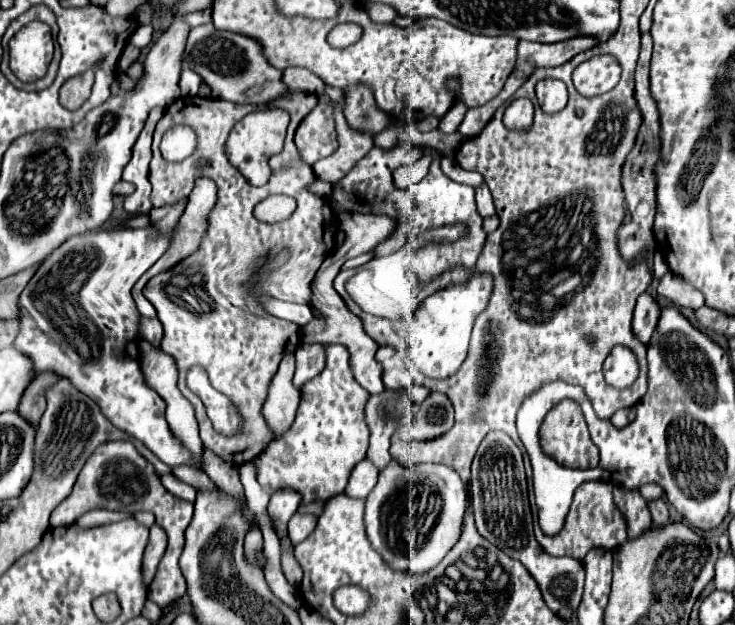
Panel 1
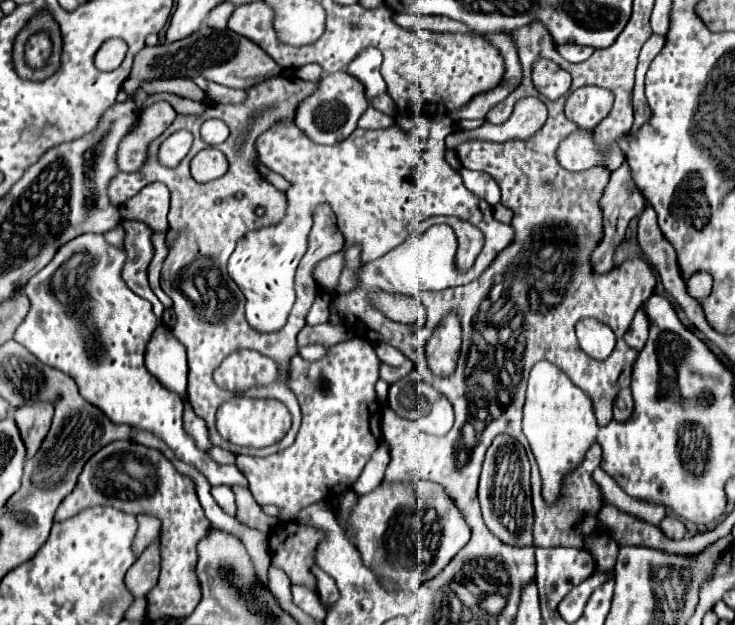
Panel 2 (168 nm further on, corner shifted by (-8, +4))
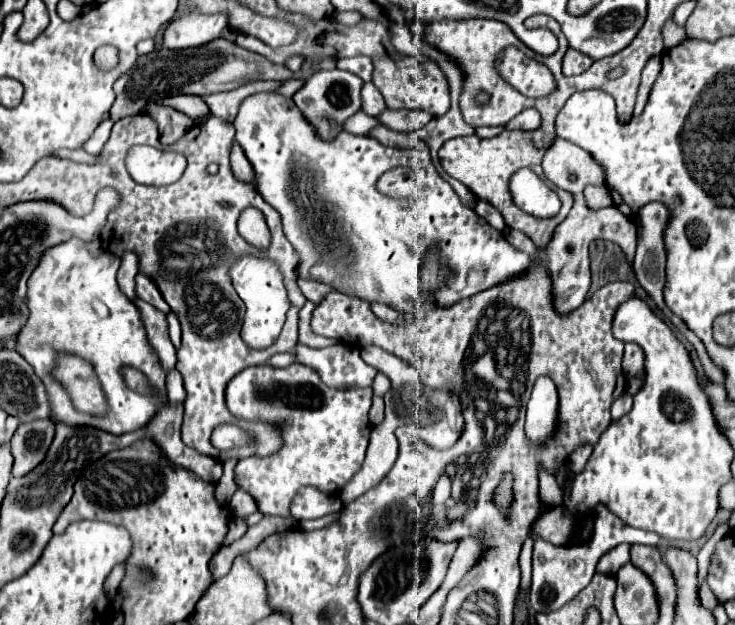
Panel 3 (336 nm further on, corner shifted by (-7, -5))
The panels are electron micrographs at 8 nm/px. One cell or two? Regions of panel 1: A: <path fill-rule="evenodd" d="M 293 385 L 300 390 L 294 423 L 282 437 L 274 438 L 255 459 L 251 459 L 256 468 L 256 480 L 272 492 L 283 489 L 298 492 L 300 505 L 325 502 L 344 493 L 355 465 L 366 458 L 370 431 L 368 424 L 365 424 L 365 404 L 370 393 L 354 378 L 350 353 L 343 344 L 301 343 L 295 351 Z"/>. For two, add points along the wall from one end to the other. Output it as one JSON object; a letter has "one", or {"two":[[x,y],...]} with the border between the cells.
{"A":{"two":[[325,344],[323,368],[299,389]]}}

